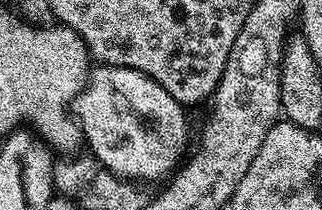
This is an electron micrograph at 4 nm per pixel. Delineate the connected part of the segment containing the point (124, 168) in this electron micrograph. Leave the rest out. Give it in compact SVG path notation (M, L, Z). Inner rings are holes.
M116 65L92 68L86 87L73 102L74 120L83 130L86 148L91 148L95 161L106 172L136 183L170 178L180 168L188 152L187 113L161 83L141 71Z

